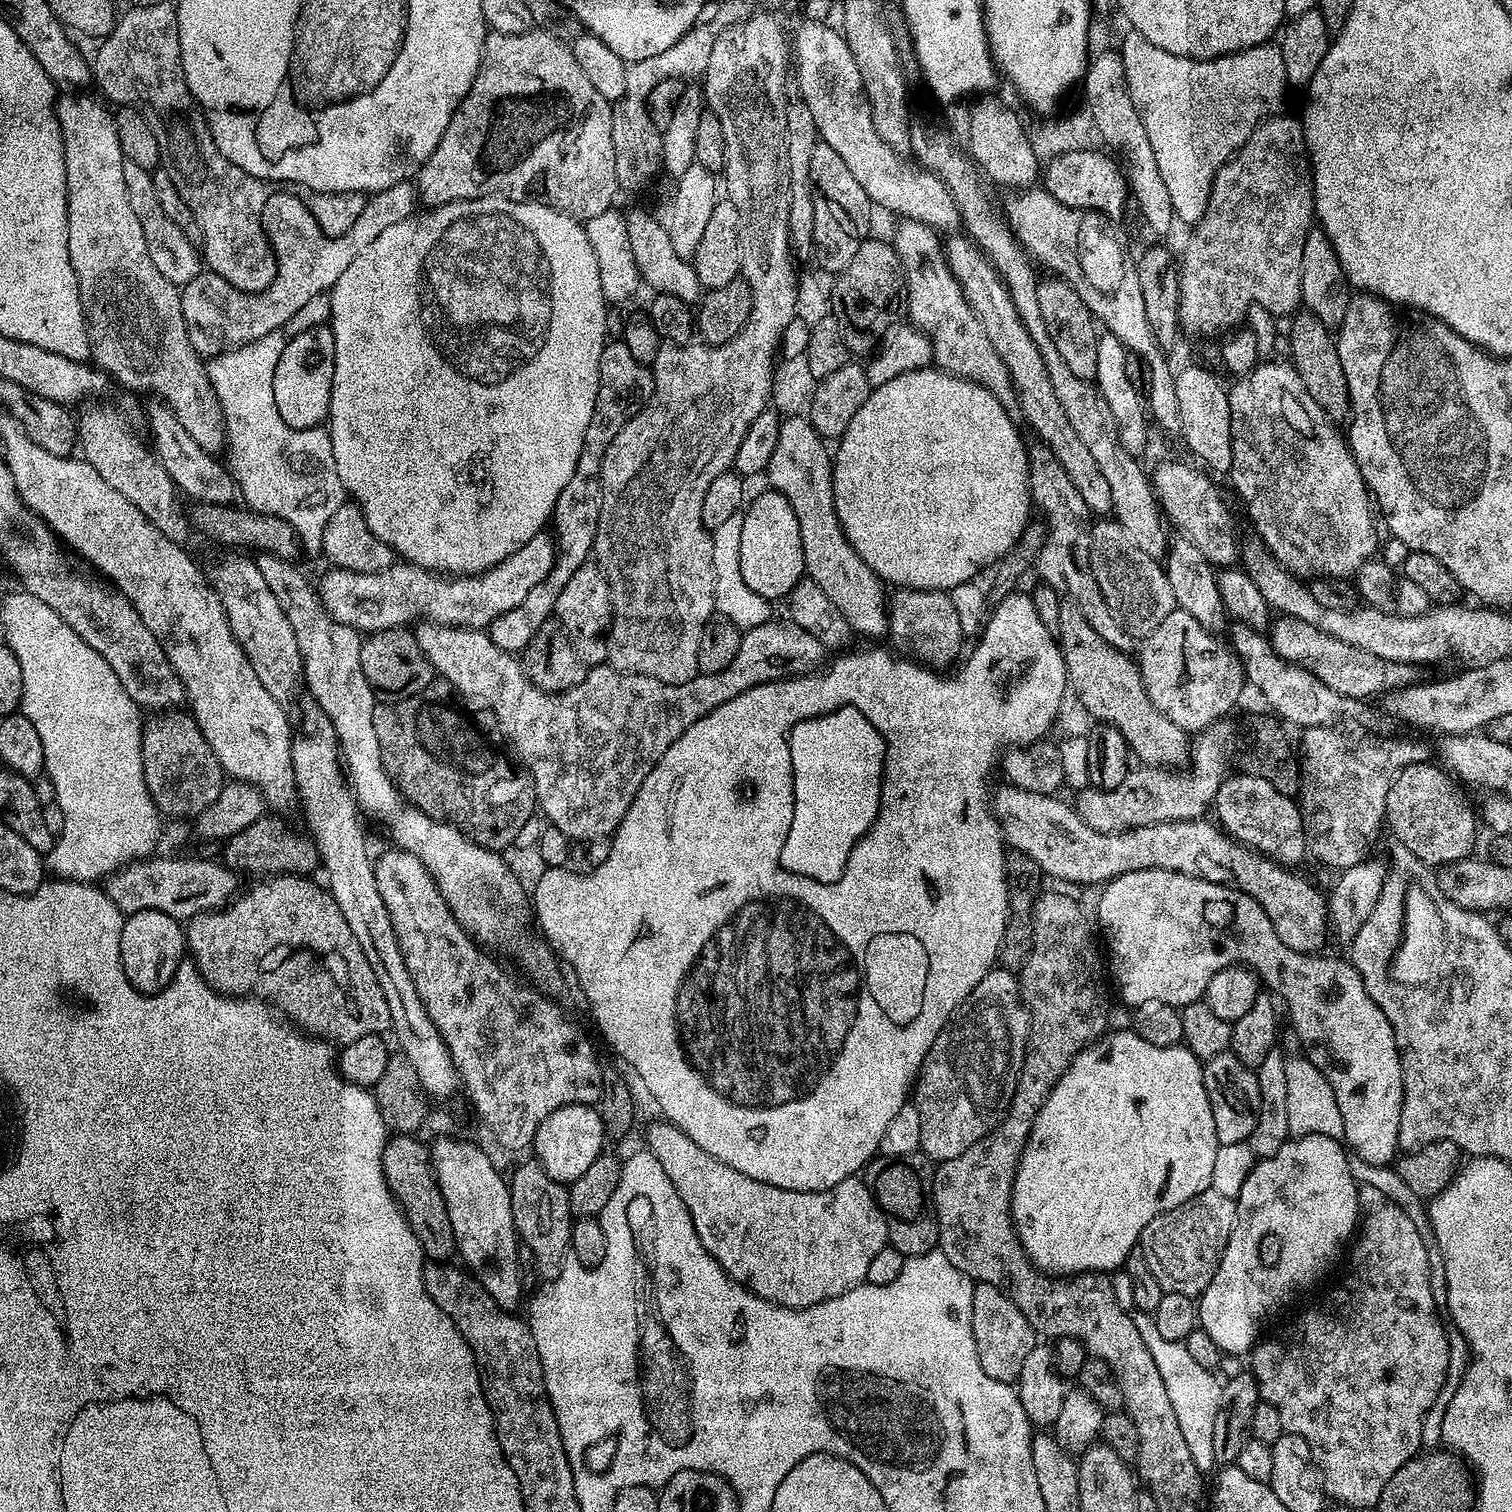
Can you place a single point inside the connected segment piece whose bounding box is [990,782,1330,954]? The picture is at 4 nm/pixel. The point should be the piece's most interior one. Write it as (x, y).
(1049, 830)

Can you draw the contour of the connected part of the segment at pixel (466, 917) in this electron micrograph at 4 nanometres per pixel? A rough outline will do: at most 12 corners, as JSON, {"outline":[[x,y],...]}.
{"outline":[[255,561],[290,618],[359,811],[426,866],[477,944],[545,996],[565,969],[513,865],[384,769],[361,633],[293,561]]}

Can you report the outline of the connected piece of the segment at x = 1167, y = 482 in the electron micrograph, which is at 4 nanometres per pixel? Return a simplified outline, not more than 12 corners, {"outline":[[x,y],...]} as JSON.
{"outline":[[1180,460],[1151,469],[1167,523],[1209,564],[1242,544],[1219,486]]}

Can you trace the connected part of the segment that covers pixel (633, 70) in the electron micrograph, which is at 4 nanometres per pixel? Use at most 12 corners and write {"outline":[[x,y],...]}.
{"outline":[[697,23],[670,50],[633,60],[612,109],[614,174],[636,192],[661,171],[648,109],[666,78],[703,77],[717,29]]}

